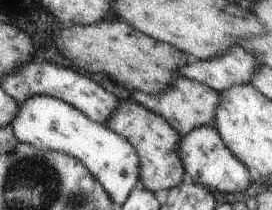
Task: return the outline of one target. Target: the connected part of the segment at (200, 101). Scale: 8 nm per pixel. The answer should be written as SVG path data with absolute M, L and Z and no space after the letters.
M180 75L161 94L152 95L133 90L130 99L153 111L156 115L161 115L174 130L183 135L200 126L215 125L215 111L219 104L219 93L211 87L196 83Z

